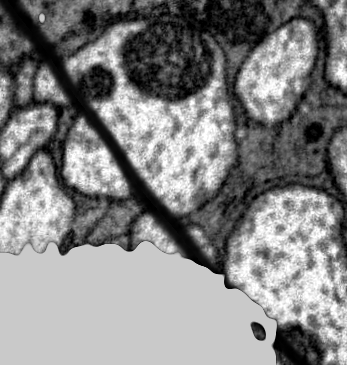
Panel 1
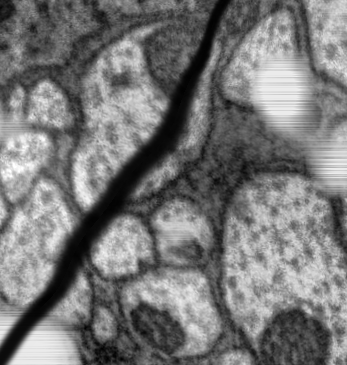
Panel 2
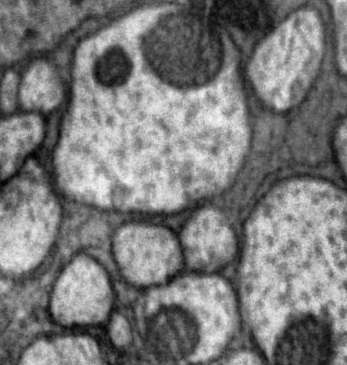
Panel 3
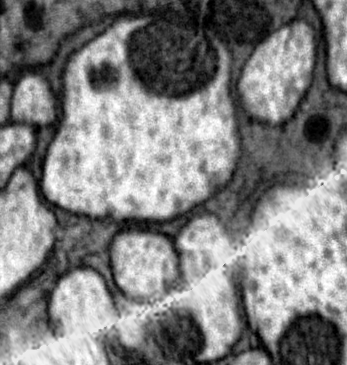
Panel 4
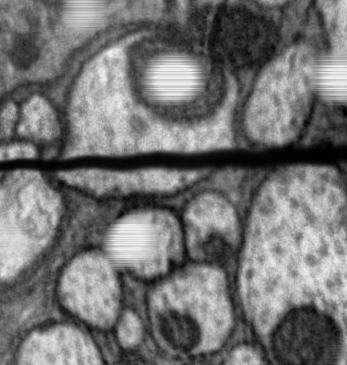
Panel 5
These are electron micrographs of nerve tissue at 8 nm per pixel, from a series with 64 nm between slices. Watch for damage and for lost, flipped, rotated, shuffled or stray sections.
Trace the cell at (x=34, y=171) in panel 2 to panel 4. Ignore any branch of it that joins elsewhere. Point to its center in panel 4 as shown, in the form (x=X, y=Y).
(x=7, y=148)

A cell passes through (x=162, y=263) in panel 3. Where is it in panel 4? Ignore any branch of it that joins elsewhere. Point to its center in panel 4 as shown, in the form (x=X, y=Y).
(x=142, y=262)

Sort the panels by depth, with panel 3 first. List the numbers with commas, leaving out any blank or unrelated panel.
3, 1, 4, 2, 5

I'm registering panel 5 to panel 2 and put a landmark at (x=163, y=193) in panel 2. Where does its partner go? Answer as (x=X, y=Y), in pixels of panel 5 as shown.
(x=196, y=186)

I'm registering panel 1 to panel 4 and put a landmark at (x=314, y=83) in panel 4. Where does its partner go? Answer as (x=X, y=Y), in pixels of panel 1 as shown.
(x=313, y=85)

